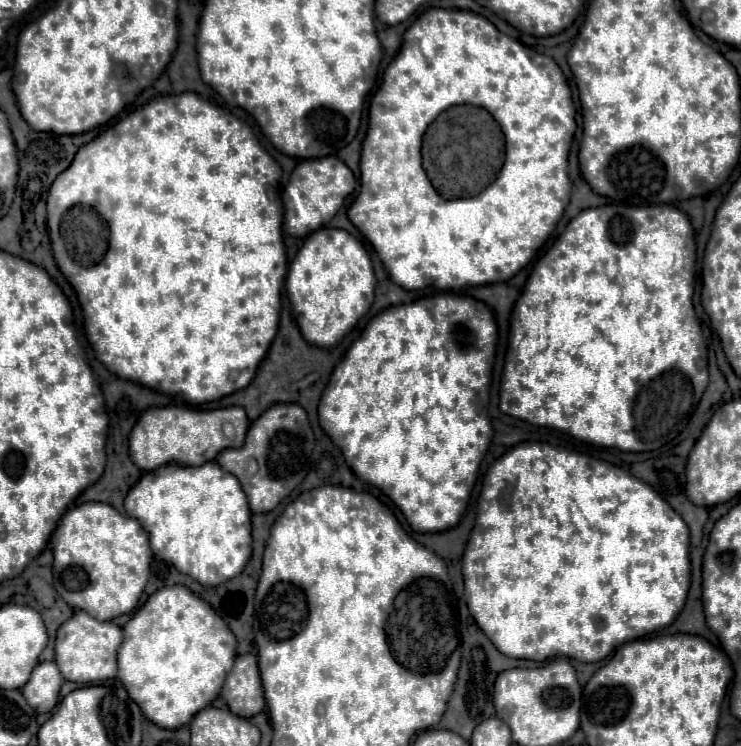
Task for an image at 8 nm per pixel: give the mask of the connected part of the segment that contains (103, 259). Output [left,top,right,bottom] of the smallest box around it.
[47,92,287,406]

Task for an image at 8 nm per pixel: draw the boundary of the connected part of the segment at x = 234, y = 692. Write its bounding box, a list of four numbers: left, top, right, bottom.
[221,654,265,718]

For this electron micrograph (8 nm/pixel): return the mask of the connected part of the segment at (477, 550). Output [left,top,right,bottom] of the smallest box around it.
[463,442,691,662]

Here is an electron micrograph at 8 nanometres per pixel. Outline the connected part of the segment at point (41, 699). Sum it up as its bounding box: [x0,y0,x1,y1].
[21,662,63,714]

